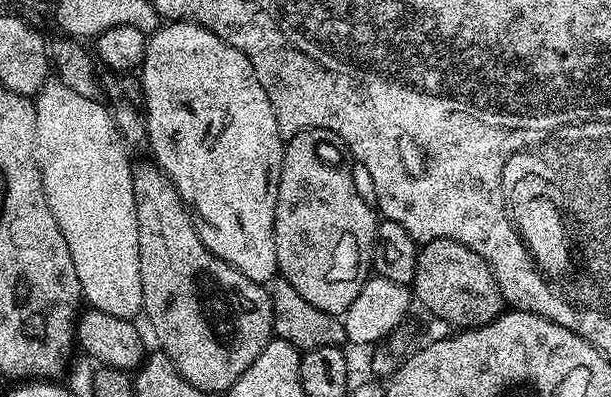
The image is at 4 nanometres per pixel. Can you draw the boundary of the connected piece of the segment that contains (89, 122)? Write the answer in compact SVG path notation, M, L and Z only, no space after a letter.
M59 78L49 79L48 83L36 93L36 161L40 164L42 186L46 194L46 202L54 214L54 222L58 222L58 230L62 230L62 238L66 238L66 246L70 246L70 258L74 261L74 271L78 274L78 282L82 286L82 294L89 309L114 314L118 318L132 320L141 315L144 303L142 302L142 270L138 270L138 214L134 202L134 182L132 181L133 161L128 161L130 149L124 144L118 129L115 126L113 113L103 108L100 100L82 98L75 90L70 90Z

